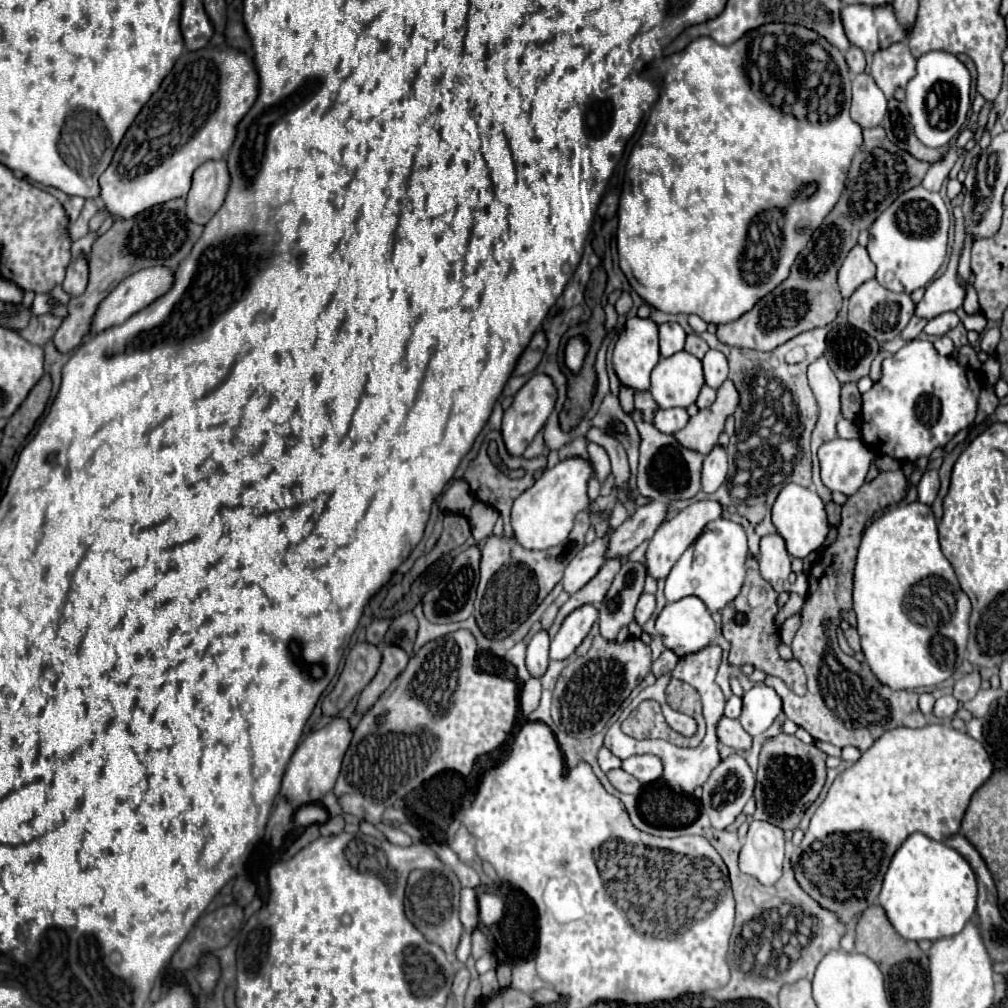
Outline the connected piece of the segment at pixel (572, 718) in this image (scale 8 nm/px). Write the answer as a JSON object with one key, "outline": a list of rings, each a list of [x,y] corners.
{"outline":[[[596,635],[590,651],[568,663],[558,677],[552,697],[554,723],[562,731],[578,739],[586,739],[600,733],[608,719],[614,715],[614,711],[620,707],[620,703],[646,677],[650,665],[652,651],[650,645],[646,645],[642,639],[628,637],[624,643],[618,643],[606,641],[602,635]]]}

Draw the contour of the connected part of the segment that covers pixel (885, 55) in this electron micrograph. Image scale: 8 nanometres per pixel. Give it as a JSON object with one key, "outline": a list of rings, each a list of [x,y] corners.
{"outline":[[[894,43],[888,49],[876,51],[870,67],[870,75],[884,91],[886,99],[894,97],[898,87],[904,87],[916,73],[916,59],[906,43]]]}

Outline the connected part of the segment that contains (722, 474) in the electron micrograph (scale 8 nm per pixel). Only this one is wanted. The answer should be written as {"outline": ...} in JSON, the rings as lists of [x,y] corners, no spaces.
{"outline":[[[716,445],[704,459],[704,469],[702,469],[702,491],[704,493],[714,493],[718,487],[726,481],[726,471],[728,471],[728,459],[726,451]]]}

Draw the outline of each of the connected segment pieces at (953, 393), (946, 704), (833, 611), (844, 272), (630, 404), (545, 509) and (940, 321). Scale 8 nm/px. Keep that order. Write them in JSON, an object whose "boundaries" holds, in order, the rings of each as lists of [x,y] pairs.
{"boundaries":[[[[926,339],[908,341],[898,353],[884,359],[882,377],[874,387],[862,395],[860,433],[862,441],[878,455],[890,455],[898,461],[916,461],[928,457],[934,449],[944,447],[958,431],[966,429],[978,411],[978,397],[982,391],[982,375],[974,369],[958,365],[954,357],[942,357]]],[[[944,695],[944,697],[940,697],[936,701],[934,715],[940,717],[940,719],[950,719],[950,717],[954,717],[958,707],[960,707],[960,703],[958,703],[958,699],[954,695]]],[[[898,469],[898,471],[888,471],[888,473],[880,473],[874,481],[864,483],[862,489],[858,489],[858,493],[850,495],[848,501],[842,507],[842,523],[838,527],[838,539],[834,545],[826,547],[822,553],[822,559],[816,563],[814,567],[814,577],[808,577],[810,581],[810,589],[808,589],[808,599],[802,607],[802,625],[798,629],[798,633],[794,635],[792,641],[792,653],[794,657],[802,663],[802,667],[806,669],[806,677],[808,677],[808,693],[804,697],[798,697],[796,693],[792,693],[782,679],[774,679],[768,677],[764,683],[774,687],[782,701],[784,701],[784,713],[790,721],[794,721],[796,725],[800,725],[802,729],[806,729],[810,735],[814,735],[820,741],[832,743],[836,747],[856,747],[860,751],[870,749],[870,745],[888,729],[894,727],[924,727],[926,725],[926,717],[920,713],[918,709],[918,693],[914,691],[894,691],[888,685],[880,683],[876,679],[876,675],[870,671],[870,667],[866,667],[866,671],[862,671],[862,665],[846,655],[836,639],[836,627],[840,625],[840,613],[846,613],[852,607],[852,575],[854,575],[854,557],[858,553],[858,541],[860,541],[860,533],[864,529],[864,523],[878,513],[880,509],[888,507],[888,505],[896,505],[904,499],[906,495],[906,475]]],[[[856,245],[844,259],[838,273],[838,285],[840,285],[842,297],[848,299],[862,283],[866,283],[868,279],[874,279],[874,273],[876,273],[876,267],[868,257],[866,247]]],[[[620,385],[620,393],[618,393],[618,397],[620,397],[620,403],[622,403],[622,407],[624,407],[624,411],[632,411],[634,409],[634,391],[630,389],[630,387],[626,387],[626,385]]],[[[568,457],[558,465],[546,469],[542,477],[526,489],[512,507],[512,529],[516,541],[526,549],[550,549],[562,543],[580,511],[586,511],[590,501],[586,495],[588,481],[594,477],[594,465],[584,457]]],[[[942,313],[942,315],[938,315],[938,317],[934,317],[934,319],[928,321],[928,325],[924,327],[924,333],[942,337],[948,331],[952,331],[958,323],[960,323],[960,317],[956,313]]]]}

